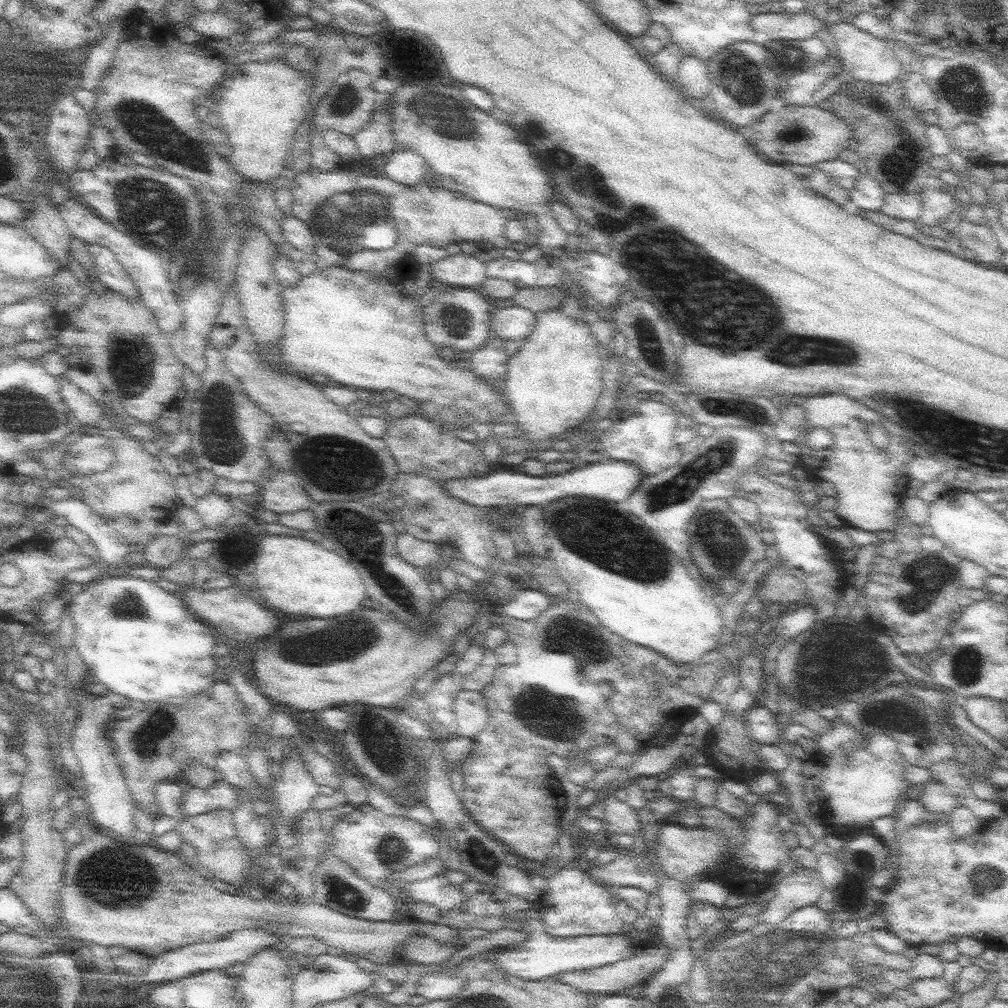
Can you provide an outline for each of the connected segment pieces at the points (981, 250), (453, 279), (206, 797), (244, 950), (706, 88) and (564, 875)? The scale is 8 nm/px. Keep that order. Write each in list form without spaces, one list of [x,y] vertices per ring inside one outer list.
[[[964,217],[960,230],[955,234],[957,238],[962,239],[962,244],[966,248],[972,248],[978,254],[977,258],[980,258],[982,265],[996,265],[1006,253],[998,245],[1001,232],[993,230],[987,223],[979,225]]]
[[[462,251],[453,252],[430,266],[431,279],[453,287],[476,289],[489,277],[487,259],[479,254],[468,255]]]
[[[218,777],[215,785],[208,790],[190,787],[184,793],[182,808],[186,817],[204,814],[214,810],[230,810],[232,812],[239,804],[239,794],[226,779]]]
[[[247,928],[231,932],[228,936],[217,940],[216,942],[196,942],[192,946],[184,946],[178,950],[170,951],[168,954],[164,953],[160,956],[154,956],[149,963],[148,972],[144,980],[127,973],[127,982],[170,982],[190,976],[197,972],[204,972],[207,970],[223,970],[234,969],[238,964],[244,964],[252,955],[258,954],[267,948],[276,947],[281,941],[281,936],[268,929]]]
[[[694,56],[685,57],[678,68],[678,85],[689,98],[709,101],[711,81],[708,64]]]
[[[562,867],[547,882],[546,890],[540,896],[537,909],[543,920],[544,930],[556,938],[590,935],[627,934],[635,928],[626,924],[618,916],[616,905],[619,897],[608,887],[599,885],[589,874],[580,868]]]

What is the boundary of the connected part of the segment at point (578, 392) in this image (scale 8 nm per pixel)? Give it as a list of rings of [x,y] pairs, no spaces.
[[[561,307],[538,313],[533,330],[526,340],[519,343],[517,353],[510,355],[508,359],[505,394],[514,414],[512,418],[524,430],[526,434],[524,439],[541,441],[551,438],[571,439],[570,434],[576,434],[588,420],[602,394],[605,383],[603,352],[585,319],[567,316]]]

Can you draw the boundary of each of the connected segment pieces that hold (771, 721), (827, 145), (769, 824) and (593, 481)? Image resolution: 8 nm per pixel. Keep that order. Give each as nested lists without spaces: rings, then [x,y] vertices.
[[[758,703],[747,714],[747,727],[751,738],[761,744],[781,744],[781,730],[774,713]]]
[[[814,104],[812,106],[785,105],[779,112],[769,111],[749,132],[749,136],[757,150],[774,163],[815,167],[827,160],[838,159],[839,154],[848,148],[854,133],[842,118]]]
[[[759,801],[749,805],[749,813],[742,821],[744,842],[737,847],[720,831],[710,828],[686,828],[680,824],[664,824],[657,836],[655,860],[661,871],[668,878],[675,878],[681,883],[695,876],[708,876],[723,882],[732,894],[755,896],[769,888],[775,872],[789,861],[789,849],[792,844],[785,840],[784,832],[778,826],[780,814],[776,804]]]
[[[609,458],[607,461],[592,462],[590,466],[576,468],[572,472],[556,474],[556,476],[534,476],[504,470],[503,472],[490,472],[482,477],[444,480],[443,485],[452,496],[466,500],[466,502],[483,509],[487,507],[515,507],[518,504],[536,507],[546,506],[548,502],[569,496],[586,496],[610,500],[610,502],[624,502],[630,498],[631,494],[634,494],[645,475],[635,462]]]

